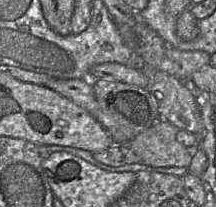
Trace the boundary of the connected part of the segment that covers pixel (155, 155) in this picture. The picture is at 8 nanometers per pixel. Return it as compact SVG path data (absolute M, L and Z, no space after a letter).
M159 120L138 134L128 146L142 164L152 167L188 167L192 156L189 148L176 140L177 130L171 123Z

